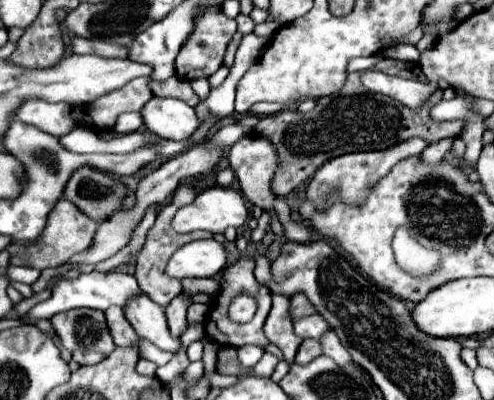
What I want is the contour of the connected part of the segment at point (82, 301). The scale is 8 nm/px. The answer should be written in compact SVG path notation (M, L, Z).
M94 270L90 274L78 276L76 280L60 278L60 280L56 280L52 284L52 296L50 296L50 300L36 304L28 312L28 316L24 318L24 322L26 324L34 324L40 318L52 318L54 314L64 312L64 310L72 310L72 308L96 308L96 310L108 310L110 306L122 306L124 308L126 302L132 300L138 292L140 292L140 288L138 288L136 278L130 276L130 274L118 272L118 270L112 270L112 272L96 272Z

